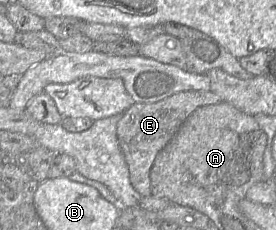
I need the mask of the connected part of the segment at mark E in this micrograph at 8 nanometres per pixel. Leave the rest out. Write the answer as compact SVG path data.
M188 90L153 103L134 103L117 123L117 138L129 168L132 186L141 197L151 195L150 172L158 153L170 142L186 118L198 107L217 104L221 98L212 91Z

